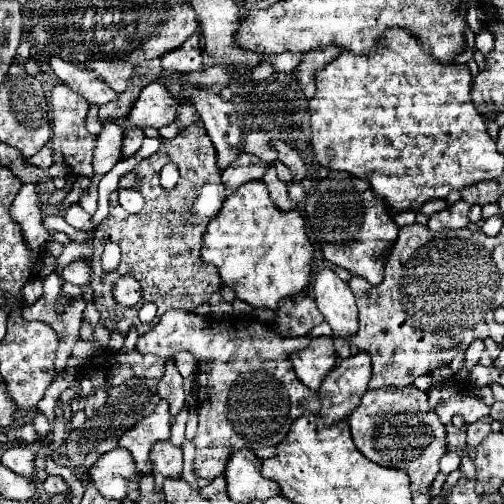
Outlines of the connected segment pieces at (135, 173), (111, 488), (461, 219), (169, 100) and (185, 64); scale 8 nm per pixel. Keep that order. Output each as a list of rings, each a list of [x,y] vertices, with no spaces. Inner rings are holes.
[[[197,125],[181,129],[181,133],[171,141],[177,141],[177,145],[165,147],[165,151],[143,159],[131,173],[123,175],[119,181],[119,187],[137,187],[144,197],[145,207],[141,213],[131,215],[123,211],[117,201],[117,193],[111,193],[109,197],[111,211],[95,229],[95,253],[91,257],[91,267],[95,267],[95,281],[91,283],[95,307],[113,307],[111,285],[115,277],[121,277],[123,273],[135,275],[143,289],[143,301],[155,303],[157,315],[163,315],[169,309],[187,309],[187,313],[193,313],[193,309],[209,301],[185,299],[209,299],[211,293],[221,289],[219,273],[215,273],[215,269],[209,269],[201,261],[201,245],[207,233],[207,225],[211,219],[217,217],[225,197],[229,195],[229,189],[221,183],[217,151],[207,131]],[[163,163],[175,163],[179,169],[180,178],[175,189],[167,191],[160,184]],[[105,241],[117,241],[121,245],[121,263],[111,273],[105,273],[101,269],[101,253]]]
[[[115,447],[105,453],[91,469],[89,477],[95,481],[97,489],[107,499],[123,499],[127,497],[129,483],[139,483],[143,479],[135,469],[135,461],[131,453],[123,447]]]
[[[457,201],[453,207],[447,207],[447,209],[439,211],[439,213],[435,213],[435,215],[431,215],[427,227],[429,227],[431,231],[467,227],[467,225],[469,225],[467,211],[469,211],[469,205],[463,203],[463,201]]]
[[[155,81],[141,91],[131,113],[125,119],[119,119],[119,125],[141,127],[141,129],[145,127],[161,129],[175,121],[177,107],[179,107],[179,101],[161,83]]]
[[[199,31],[193,33],[179,49],[173,49],[161,57],[163,69],[169,71],[179,71],[179,73],[189,73],[189,71],[201,71],[201,39]]]

